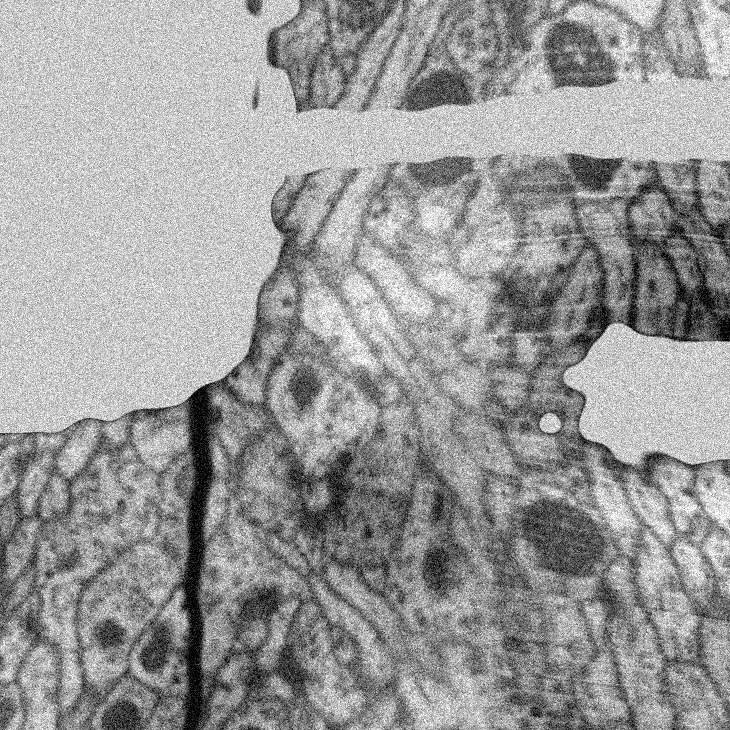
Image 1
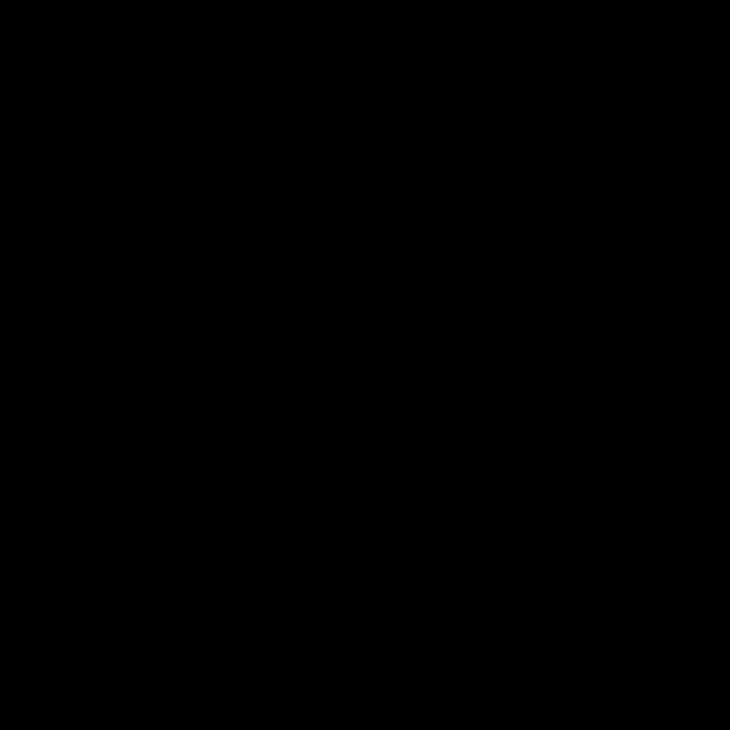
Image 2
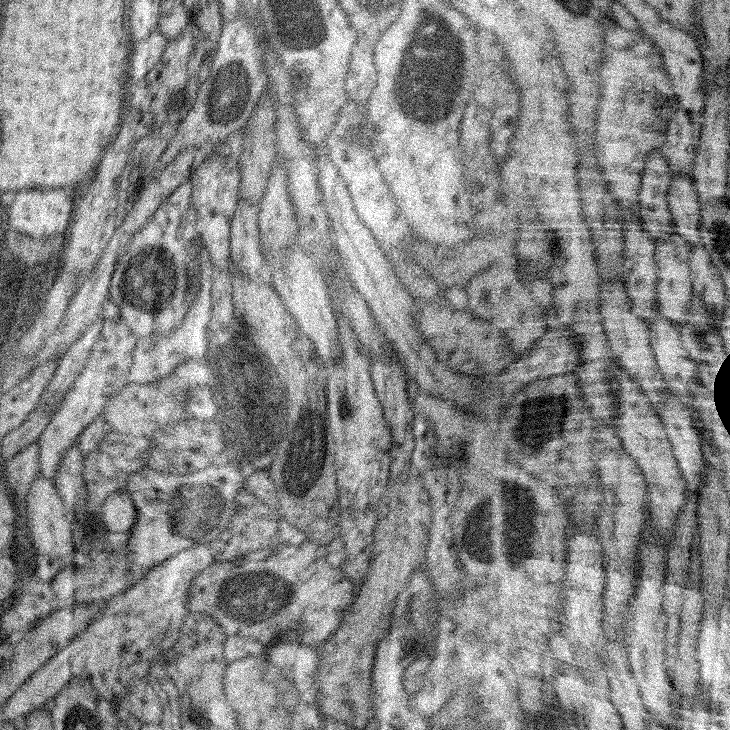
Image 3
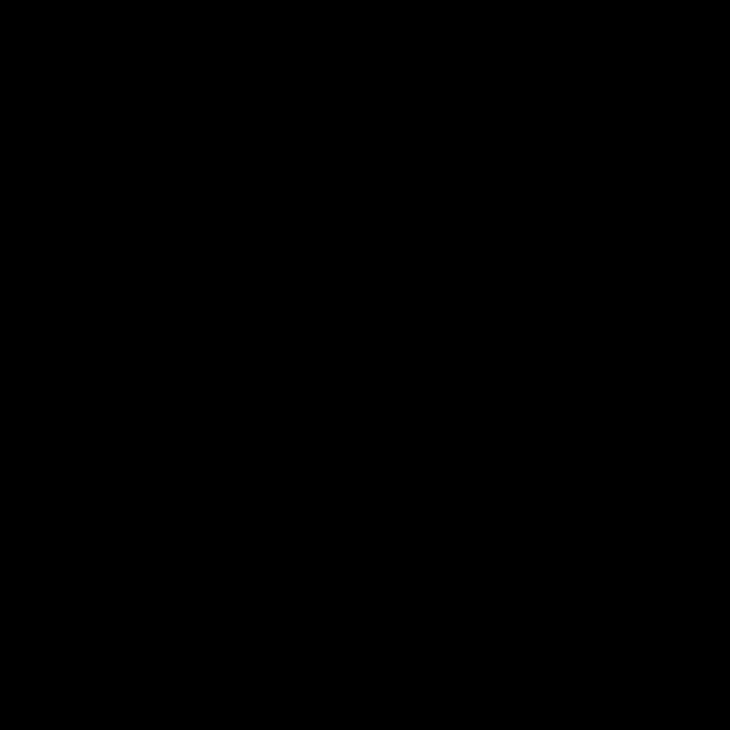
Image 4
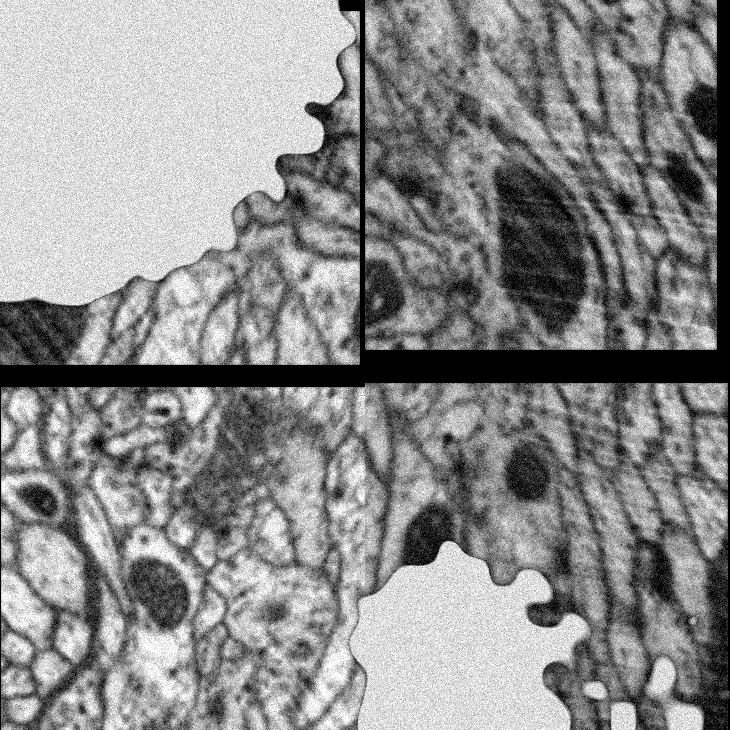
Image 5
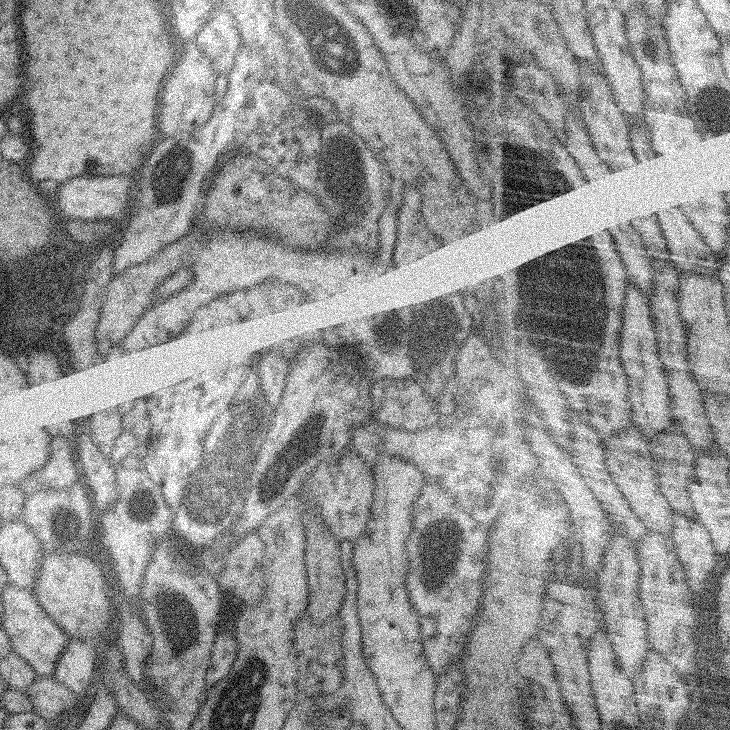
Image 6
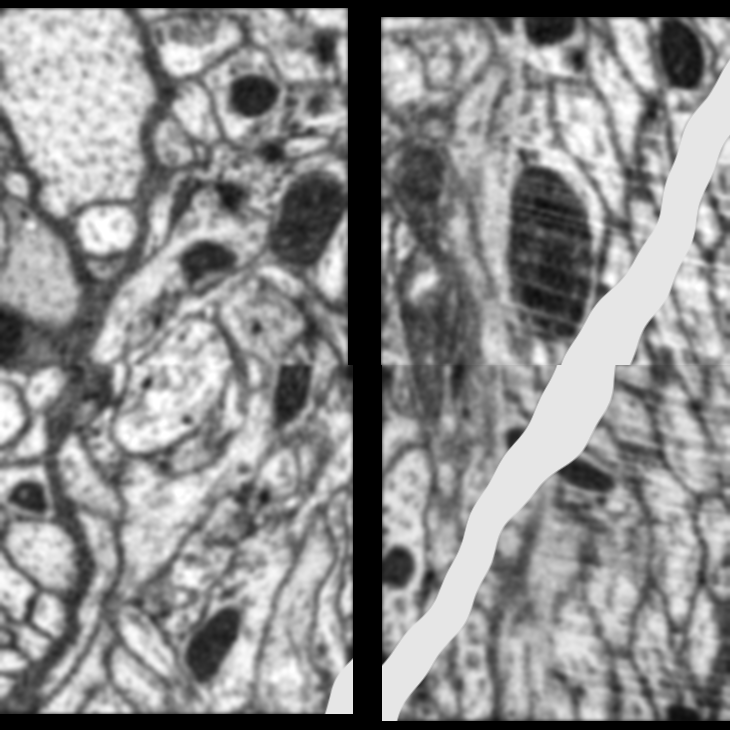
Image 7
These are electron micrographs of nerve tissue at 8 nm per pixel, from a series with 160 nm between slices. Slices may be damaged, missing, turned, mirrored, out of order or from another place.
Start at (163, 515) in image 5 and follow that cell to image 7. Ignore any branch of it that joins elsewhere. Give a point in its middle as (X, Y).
(179, 367)

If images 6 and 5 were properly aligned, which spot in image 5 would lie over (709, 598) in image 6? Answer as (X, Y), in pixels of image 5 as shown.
(695, 582)

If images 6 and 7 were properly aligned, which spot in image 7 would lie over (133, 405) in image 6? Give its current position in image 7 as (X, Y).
(102, 370)

